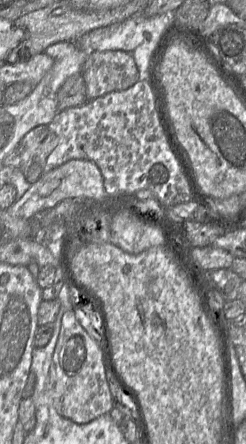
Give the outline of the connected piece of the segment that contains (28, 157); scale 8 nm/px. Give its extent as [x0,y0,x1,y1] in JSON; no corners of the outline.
[16,125,57,185]

